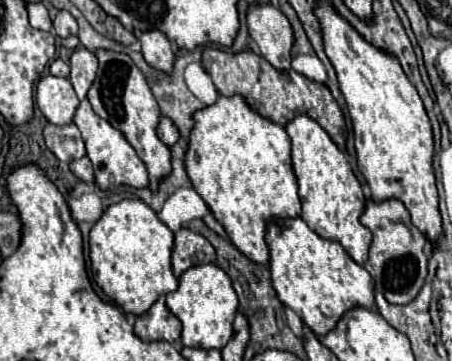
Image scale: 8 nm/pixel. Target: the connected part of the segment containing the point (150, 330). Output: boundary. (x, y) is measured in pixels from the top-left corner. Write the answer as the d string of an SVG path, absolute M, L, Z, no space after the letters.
M162 296L150 306L150 310L146 314L138 316L136 324L134 324L134 334L144 342L166 340L166 342L178 344L180 342L180 332L182 332L182 324L166 308Z

